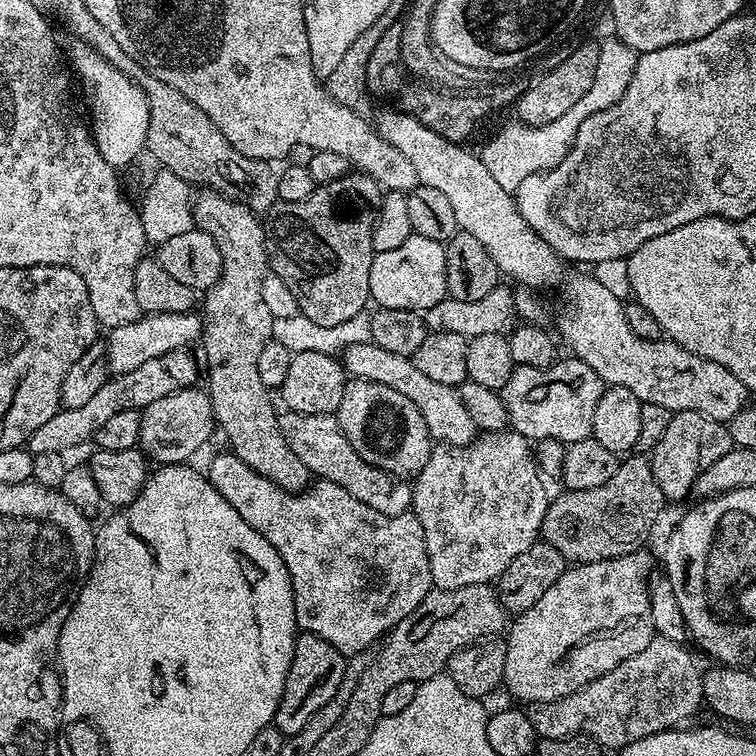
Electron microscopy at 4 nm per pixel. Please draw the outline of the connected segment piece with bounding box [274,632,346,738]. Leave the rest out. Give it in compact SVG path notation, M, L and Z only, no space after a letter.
M300 632L294 642L294 658L290 662L290 670L286 674L286 686L282 690L282 698L278 702L278 710L274 726L285 738L298 734L302 726L321 706L326 706L330 698L334 698L334 690L344 680L346 656L340 653L326 639Z

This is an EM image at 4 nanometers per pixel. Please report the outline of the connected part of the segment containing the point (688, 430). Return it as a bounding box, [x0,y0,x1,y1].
[650,412,734,501]

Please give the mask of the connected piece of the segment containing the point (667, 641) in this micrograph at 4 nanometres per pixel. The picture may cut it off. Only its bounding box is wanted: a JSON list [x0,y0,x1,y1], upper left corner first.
[527,635,704,750]

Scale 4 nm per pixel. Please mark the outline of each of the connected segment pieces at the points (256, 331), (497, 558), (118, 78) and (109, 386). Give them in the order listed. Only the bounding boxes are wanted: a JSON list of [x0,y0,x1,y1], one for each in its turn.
[[194,190,314,492],[411,430,550,590],[70,42,152,170],[28,348,202,454]]

